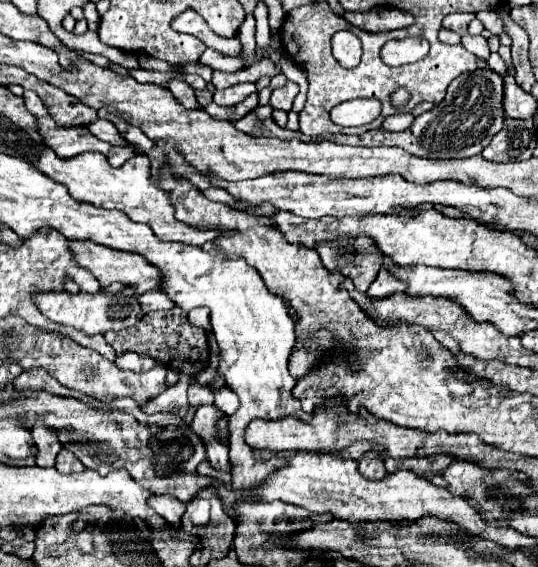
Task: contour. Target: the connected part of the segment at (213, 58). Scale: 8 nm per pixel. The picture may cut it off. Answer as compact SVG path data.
M206 49L204 55L200 57L200 63L212 67L214 71L226 71L226 73L234 73L238 69L244 69L246 65L246 57L244 57L244 51L240 51L240 55L236 57L230 57L230 55L224 55L224 53L218 53L214 49Z

